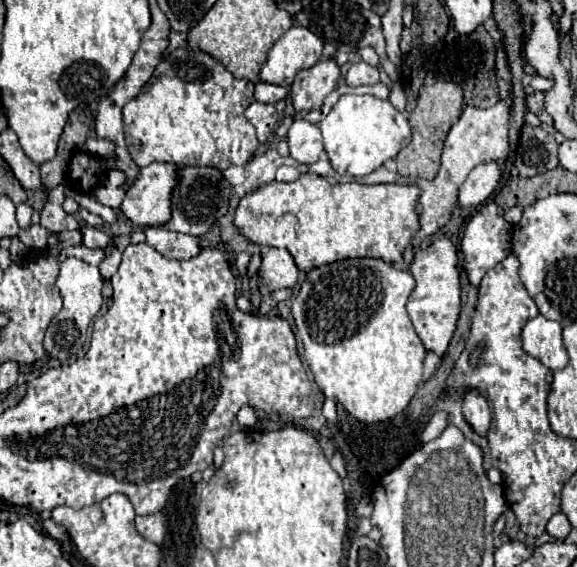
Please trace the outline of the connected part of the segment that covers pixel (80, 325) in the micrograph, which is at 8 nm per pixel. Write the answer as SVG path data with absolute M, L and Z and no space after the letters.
M70 256L60 264L60 274L58 274L56 286L60 288L60 292L64 296L64 308L50 322L46 338L44 338L44 350L60 364L72 364L86 354L88 326L102 306L102 282L104 282L104 278L100 276L100 270L96 266L86 264L84 260Z

